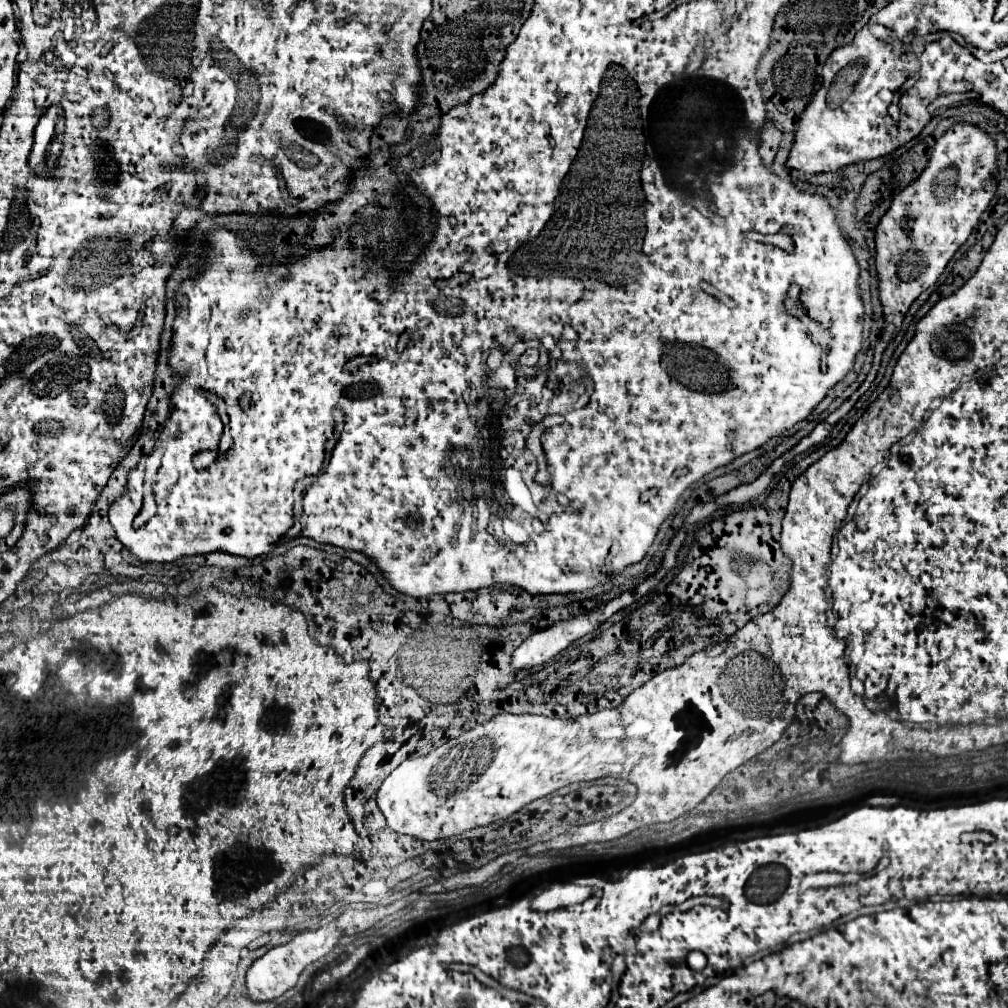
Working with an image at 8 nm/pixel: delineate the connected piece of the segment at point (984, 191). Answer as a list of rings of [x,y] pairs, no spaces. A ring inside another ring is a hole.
[[[953,125],[935,143],[921,177],[893,199],[875,233],[875,269],[885,319],[881,345],[897,335],[911,303],[939,279],[953,253],[967,241],[995,195],[995,175],[995,141],[975,125]]]

